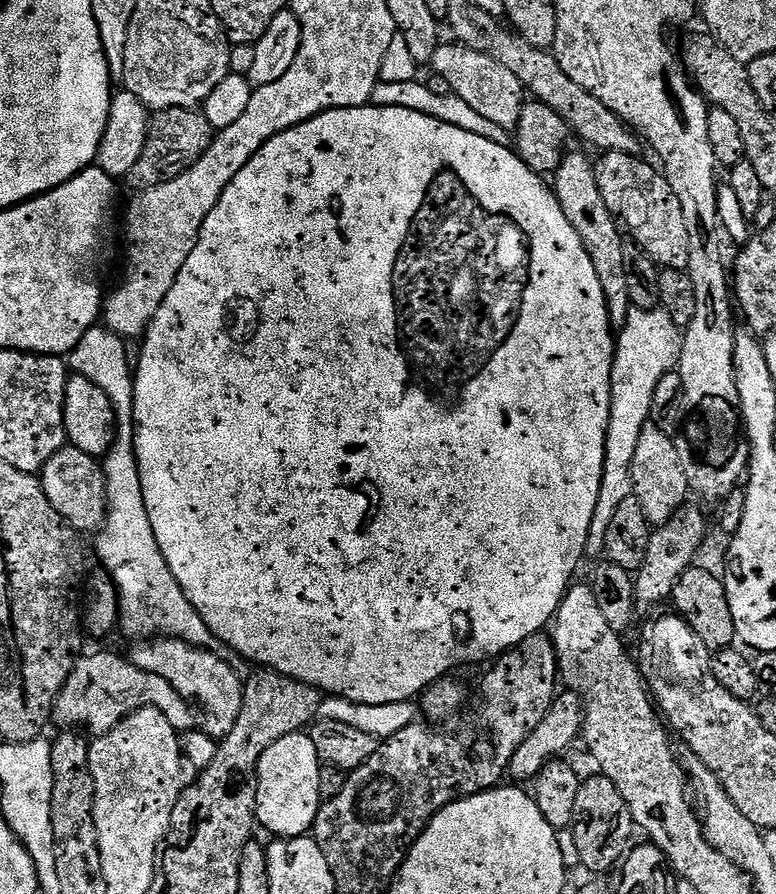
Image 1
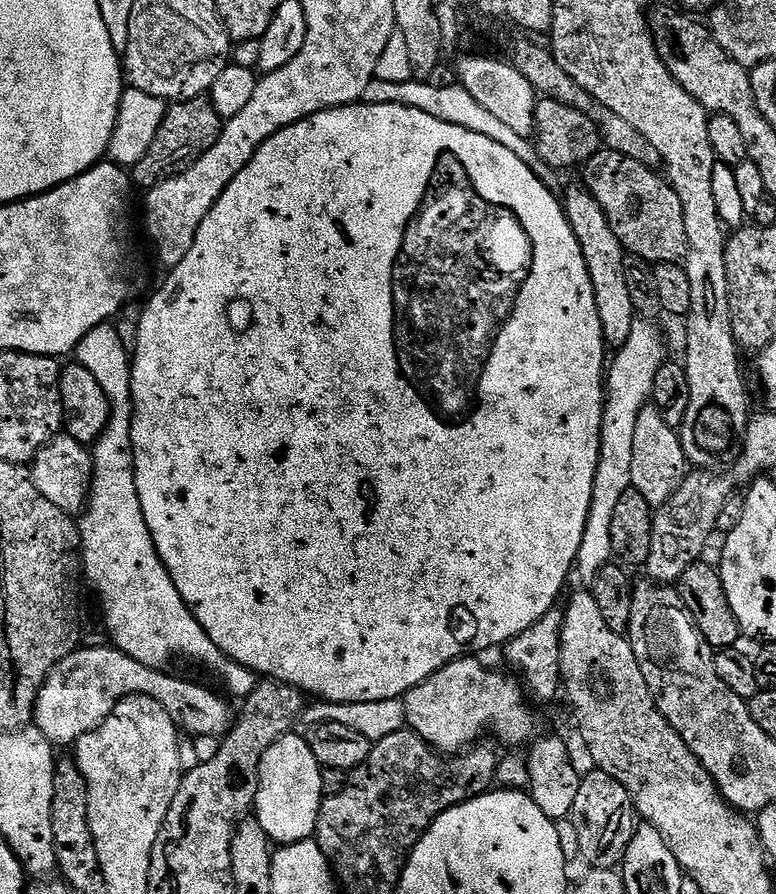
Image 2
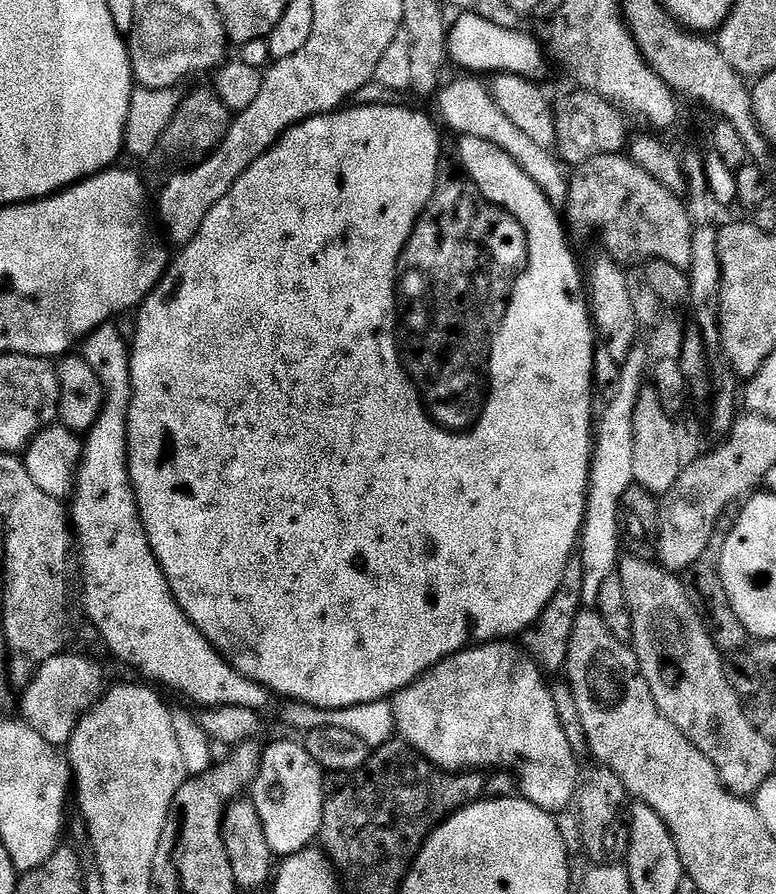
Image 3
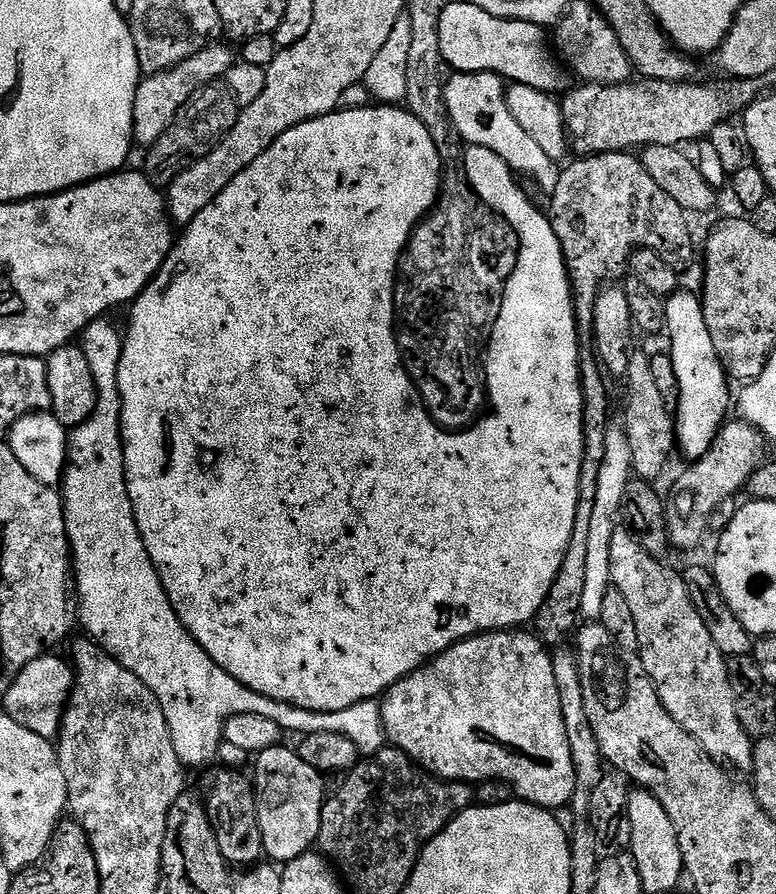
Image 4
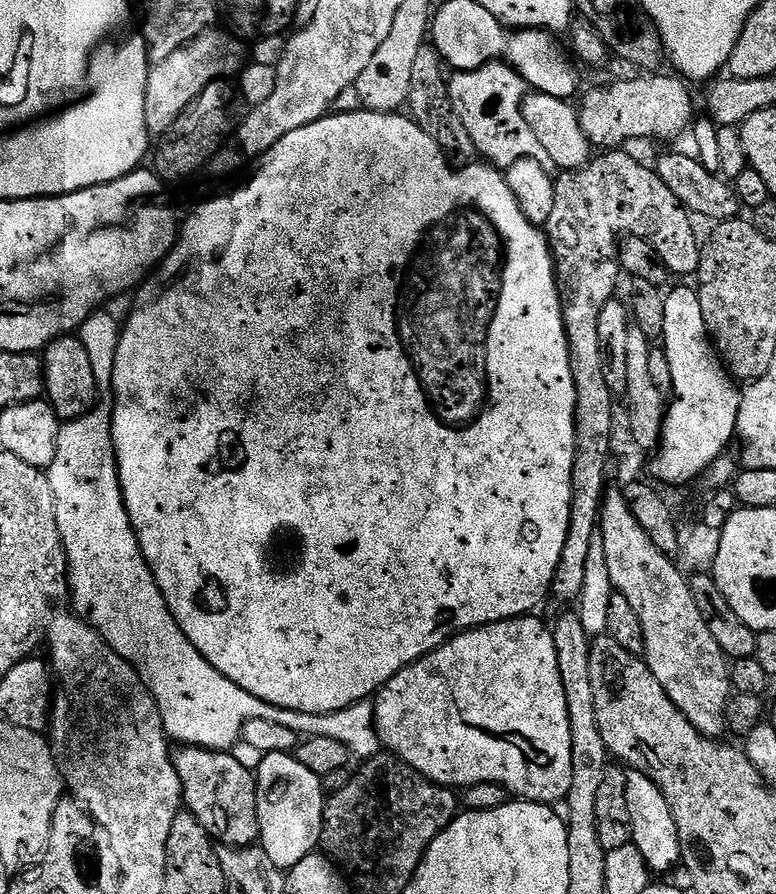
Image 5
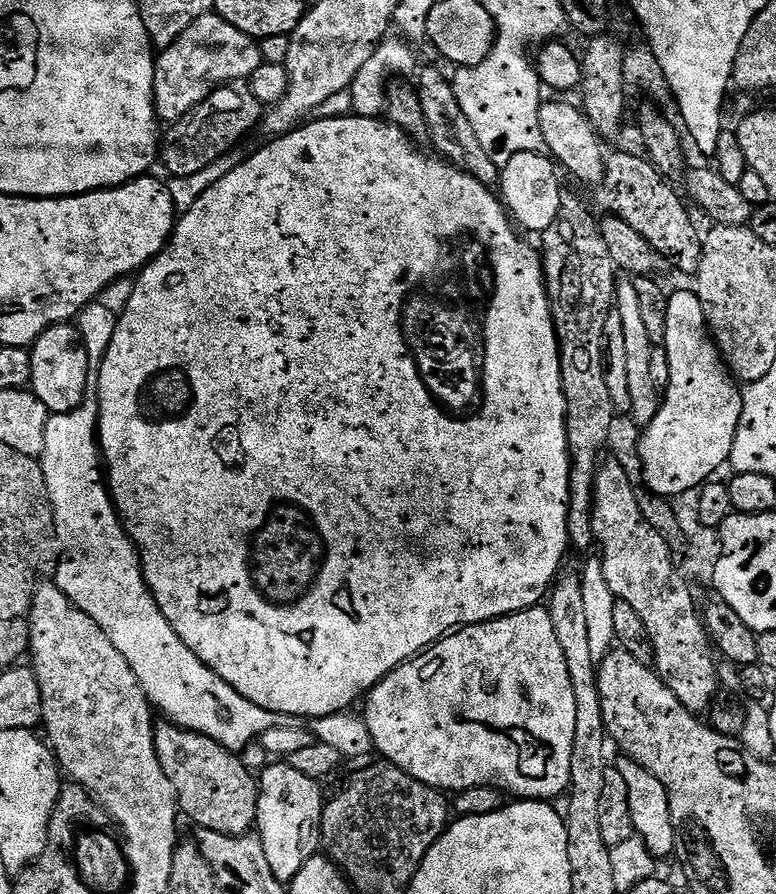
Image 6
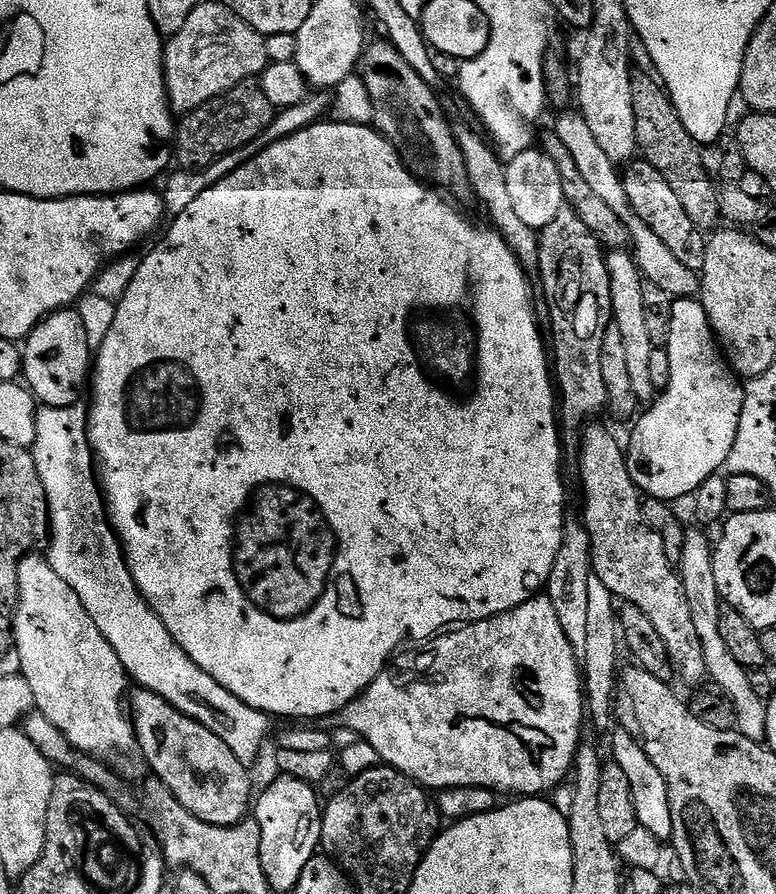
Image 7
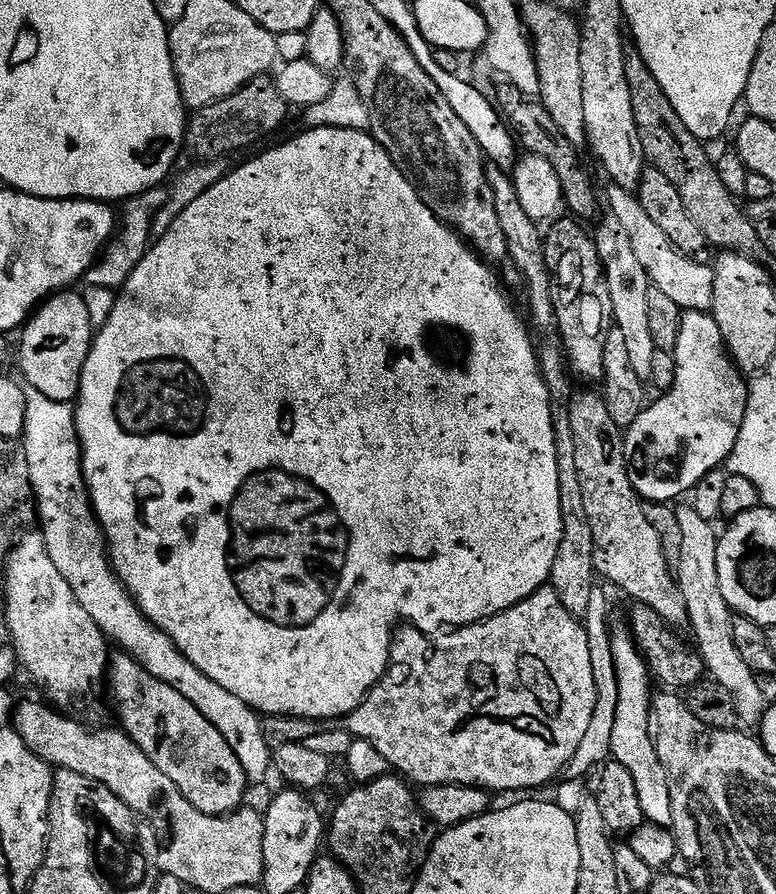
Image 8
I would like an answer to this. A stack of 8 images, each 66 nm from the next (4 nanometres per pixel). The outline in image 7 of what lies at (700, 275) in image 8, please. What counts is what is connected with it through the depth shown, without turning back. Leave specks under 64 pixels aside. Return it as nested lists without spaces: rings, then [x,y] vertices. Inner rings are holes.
[[[579,111],[562,113],[556,120],[554,135],[562,142],[562,146],[566,146],[566,150],[570,150],[570,158],[574,158],[578,171],[582,173],[582,178],[586,178],[594,194],[598,194],[598,198],[602,198],[602,202],[606,202],[606,206],[610,206],[610,210],[614,210],[614,214],[618,214],[618,218],[622,218],[622,222],[628,227],[628,233],[632,239],[630,248],[645,281],[654,286],[662,286],[662,290],[666,290],[666,294],[673,298],[695,297],[700,290],[699,275],[690,271],[686,266],[682,266],[682,262],[678,262],[678,258],[670,254],[666,242],[662,242],[662,238],[658,238],[658,234],[654,234],[654,230],[650,230],[650,226],[646,226],[646,222],[642,222],[642,218],[634,214],[626,198],[624,181],[618,171],[618,165],[610,158],[606,158],[602,146],[598,146],[598,141],[594,139],[590,126],[586,126]]]

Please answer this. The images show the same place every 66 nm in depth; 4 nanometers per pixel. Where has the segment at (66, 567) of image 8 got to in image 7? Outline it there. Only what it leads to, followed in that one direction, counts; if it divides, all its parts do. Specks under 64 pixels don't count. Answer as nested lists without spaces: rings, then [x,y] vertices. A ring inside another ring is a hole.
[[[41,407],[36,414],[36,437],[30,451],[34,466],[38,466],[38,478],[42,478],[46,490],[50,525],[46,558],[50,566],[54,566],[54,574],[78,594],[78,602],[86,606],[86,614],[94,618],[94,626],[98,626],[102,638],[114,646],[118,662],[122,662],[139,687],[158,694],[167,704],[182,710],[182,714],[202,722],[206,730],[214,730],[214,734],[234,750],[234,758],[252,766],[260,756],[270,717],[266,712],[246,706],[246,702],[234,698],[230,690],[214,682],[214,678],[174,642],[162,618],[158,618],[146,598],[142,598],[128,569],[124,546],[109,523],[92,443],[88,440],[88,408]]]

